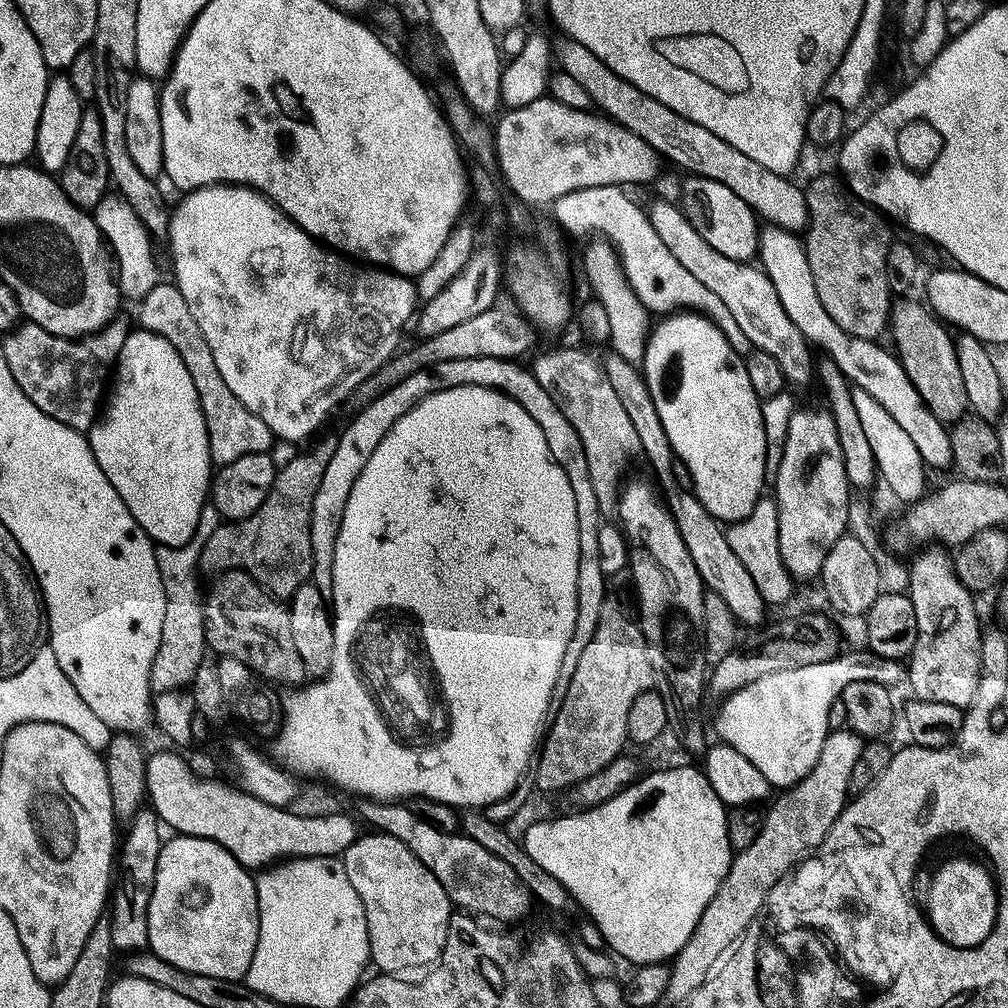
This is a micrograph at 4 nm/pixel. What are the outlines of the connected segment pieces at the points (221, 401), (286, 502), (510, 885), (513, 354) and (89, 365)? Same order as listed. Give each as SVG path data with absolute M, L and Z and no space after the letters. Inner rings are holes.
M175 283L156 284L154 290L150 290L150 294L146 294L146 298L138 302L138 308L140 308L139 327L166 338L166 342L170 342L170 346L178 350L178 358L186 362L190 378L194 378L194 390L198 390L202 414L206 418L213 465L229 464L246 454L271 453L274 437L270 426L266 426L266 422L262 422L258 414L246 410L246 406L242 406L242 402L234 398L234 390L226 386L222 374L218 374L214 354L210 354L210 346L206 346L206 338L202 338L202 330L198 330L198 322L194 322L194 314L190 314L190 306L186 306L186 298L182 298Z
M324 436L317 444L309 446L305 452L297 454L293 460L279 465L274 486L270 486L270 494L266 494L266 502L241 520L221 522L206 540L200 555L200 568L203 571L219 574L222 572L245 572L250 578L272 593L277 598L290 598L298 590L298 586L309 583L312 579L312 547L310 546L310 514L314 506L314 494L322 482L322 474L326 474L326 465L334 454L336 436Z
M363 798L355 802L360 811L359 819L373 824L371 827L375 831L386 832L405 844L432 871L434 878L442 882L453 905L459 906L463 911L492 922L500 922L496 920L520 920L534 905L532 893L520 881L518 874L514 874L514 870L510 870L510 866L502 862L502 858L490 854L486 846L478 846L478 842L474 842L469 836L459 831L443 833L436 830L404 802L384 803L382 800Z
M493 306L490 310L468 319L467 322L462 322L459 326L454 326L450 330L442 330L442 334L434 334L421 339L416 342L420 344L414 345L413 348L406 349L405 347L397 351L383 366L374 370L370 378L366 378L353 392L348 393L346 404L349 404L352 410L370 406L370 402L386 394L390 386L398 386L398 382L410 378L410 374L418 374L418 370L423 368L433 368L438 362L454 362L458 358L516 360L523 352L531 353L532 343L535 342L537 333L530 327L529 321L519 311L511 312L508 308L500 307Z
M123 318L114 319L102 330L79 338L55 336L42 330L42 326L20 322L3 337L5 340L2 354L6 358L6 366L10 366L10 374L14 374L14 382L22 386L22 394L26 394L26 398L30 398L30 402L34 402L34 406L38 406L42 414L50 414L50 418L58 418L58 422L66 422L66 426L87 433L98 419L102 397L110 380L110 369L119 358L122 342L126 342L129 331L130 325Z

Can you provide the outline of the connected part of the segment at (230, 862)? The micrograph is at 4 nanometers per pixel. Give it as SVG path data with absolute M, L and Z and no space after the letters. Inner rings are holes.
M177 834L172 838L161 843L158 854L158 870L154 874L154 890L150 894L148 911L148 948L158 954L158 958L170 962L170 966L178 966L178 970L229 982L243 981L250 970L260 933L253 873L216 841Z

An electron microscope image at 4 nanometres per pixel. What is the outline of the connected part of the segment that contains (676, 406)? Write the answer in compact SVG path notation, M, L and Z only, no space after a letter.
M691 310L681 311L679 314L668 314L663 317L660 325L658 323L649 331L647 344L644 348L644 359L642 361L642 373L645 382L648 384L650 398L653 399L654 407L658 412L658 418L661 419L662 428L666 432L666 438L672 447L675 459L688 471L688 476L692 479L690 484L691 491L695 493L702 506L712 515L713 519L719 522L735 522L746 518L750 510L762 499L760 492L764 488L764 471L769 471L770 461L766 458L766 434L762 426L761 399L754 394L754 387L750 384L750 377L747 373L745 357L739 356L726 342L722 330L716 323L707 316L702 316L698 312Z

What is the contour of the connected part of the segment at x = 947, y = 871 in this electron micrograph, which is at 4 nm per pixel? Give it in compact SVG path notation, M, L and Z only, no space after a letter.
M948 859L941 861L937 868L928 888L928 900L924 902L926 918L933 932L938 933L947 944L955 948L975 948L989 937L996 925L999 893L995 879L985 865L970 859Z

